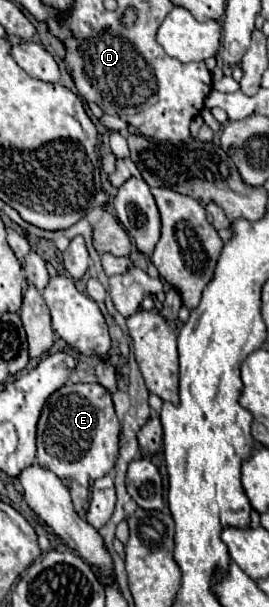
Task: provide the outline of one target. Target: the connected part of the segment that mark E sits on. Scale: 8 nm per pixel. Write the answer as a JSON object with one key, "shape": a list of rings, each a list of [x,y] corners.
{"shape":[[[73,383],[57,389],[45,403],[37,423],[37,461],[71,489],[75,511],[85,517],[91,477],[113,469],[119,455],[119,419],[111,393],[99,383]]]}

